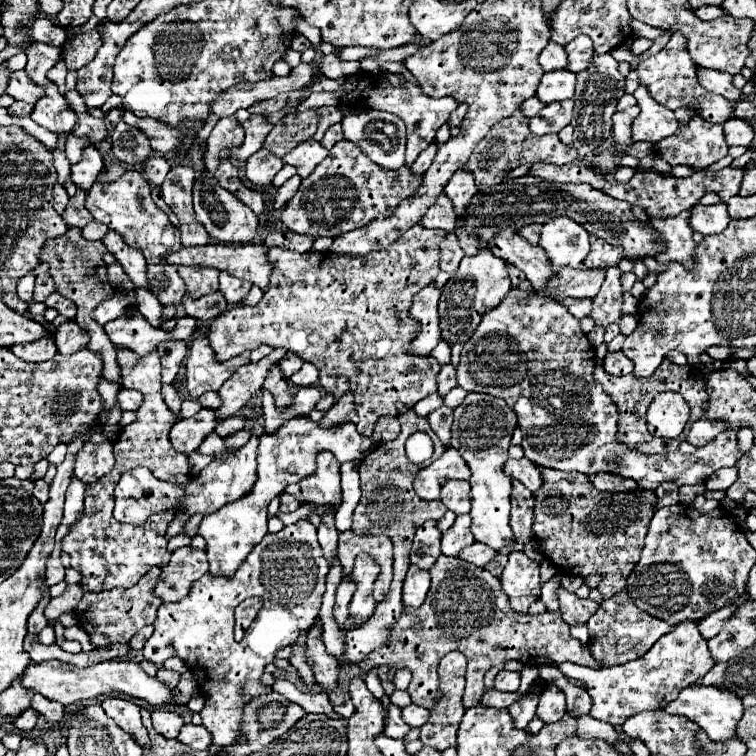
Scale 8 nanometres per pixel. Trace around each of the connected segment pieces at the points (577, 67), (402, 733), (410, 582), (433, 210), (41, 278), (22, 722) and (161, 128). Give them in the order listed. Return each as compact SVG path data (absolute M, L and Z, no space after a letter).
M578 35L564 49L568 53L568 69L572 73L578 73L578 71L586 69L588 63L590 63L590 59L592 59L592 55L594 55L592 41L586 35Z
M384 695L382 701L384 701L384 707L388 707L384 735L386 735L386 737L392 737L392 739L398 739L398 741L404 741L404 737L406 737L408 731L410 731L410 725L404 723L404 719L400 717L400 709L390 703L388 695Z
M410 565L402 587L402 601L406 607L420 607L430 587L430 573Z
M442 193L434 207L430 207L424 215L424 219L420 221L424 227L430 229L444 229L444 231L454 231L456 227L456 215L454 215L454 207L450 205L450 197L446 193Z
M42 273L36 277L36 287L34 287L34 301L44 301L48 295L56 291L54 279L48 273Z
M28 707L26 711L22 711L20 715L18 715L18 719L16 719L16 727L18 729L22 729L22 731L28 731L28 729L34 729L36 727L36 719L38 719L38 713L32 709L32 707Z
M124 111L122 119L128 125L134 125L140 131L144 131L156 153L168 153L168 151L174 151L174 147L178 147L178 131L174 131L172 127L166 127L166 123L158 123L156 119L138 119L130 111Z

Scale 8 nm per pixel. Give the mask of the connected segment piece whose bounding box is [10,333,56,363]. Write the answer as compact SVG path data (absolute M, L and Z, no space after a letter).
M50 333L46 335L46 339L36 339L34 343L18 343L18 347L10 347L10 351L22 361L32 361L32 363L48 361L56 355L54 335Z

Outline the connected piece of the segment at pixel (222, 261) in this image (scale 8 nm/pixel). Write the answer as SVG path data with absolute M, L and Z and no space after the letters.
M216 243L216 245L206 245L206 247L180 247L180 251L174 251L170 255L166 255L166 263L172 265L200 265L200 267L216 267L216 269L224 269L234 277L246 279L252 285L258 285L260 289L268 287L268 277L272 271L272 263L268 263L266 259L266 247L264 245L224 245L224 243Z

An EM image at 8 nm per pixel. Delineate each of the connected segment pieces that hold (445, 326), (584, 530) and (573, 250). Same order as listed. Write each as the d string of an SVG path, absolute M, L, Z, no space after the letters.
M480 247L478 255L464 257L460 261L458 271L450 277L450 281L442 287L442 299L440 299L440 329L442 329L442 339L448 343L464 343L470 339L474 329L478 327L482 315L496 307L502 297L512 289L510 277L506 275L508 263L504 259L498 259L488 247Z
M540 469L544 477L542 489L534 493L536 507L534 507L534 525L532 533L538 545L542 547L546 559L556 565L562 575L578 575L586 579L586 575L602 575L602 583L598 583L598 591L604 599L612 597L614 593L626 587L626 577L630 575L632 567L640 559L640 551L644 547L644 537L648 531L648 523L654 515L654 491L636 487L634 491L610 495L608 491L596 491L594 485L582 473L564 473L556 469Z
M560 217L560 219L552 219L548 223L544 223L542 233L540 233L540 247L546 251L548 259L552 261L552 269L558 273L562 267L570 265L570 267L580 267L582 261L586 259L588 251L590 251L590 233L578 225L574 219L570 217Z

